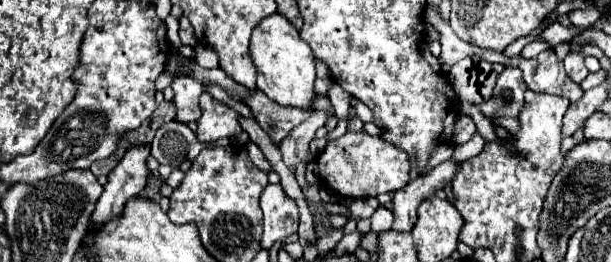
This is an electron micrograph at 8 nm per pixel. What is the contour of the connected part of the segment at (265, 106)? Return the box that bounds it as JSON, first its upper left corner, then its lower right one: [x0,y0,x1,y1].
[245,91,313,143]

